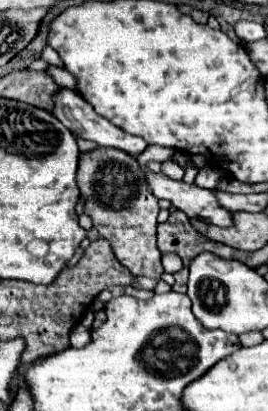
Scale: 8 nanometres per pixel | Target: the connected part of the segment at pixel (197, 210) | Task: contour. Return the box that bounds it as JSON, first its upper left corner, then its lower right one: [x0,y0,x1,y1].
[146,173,232,227]

